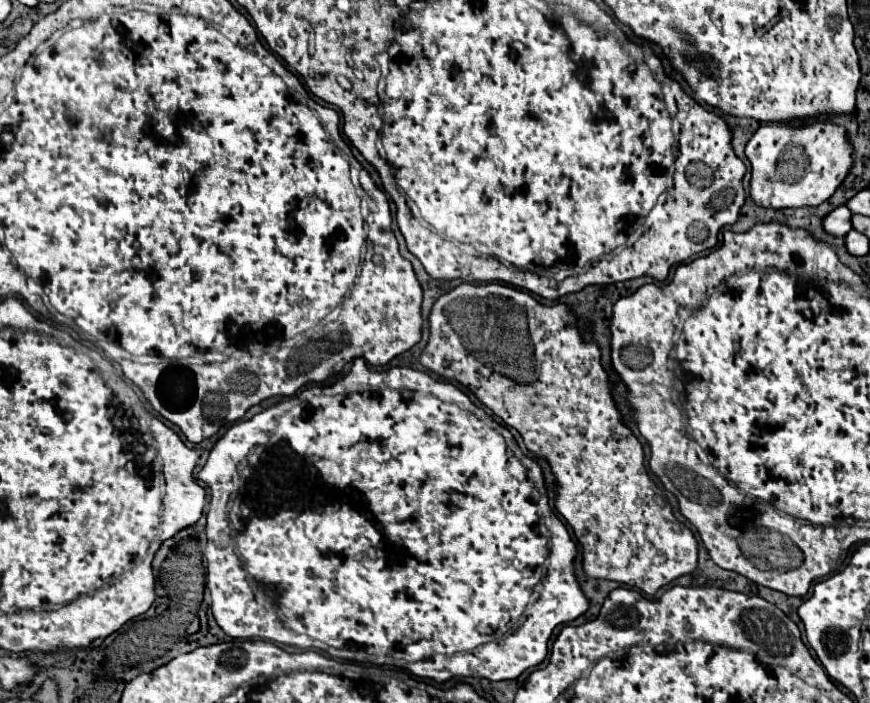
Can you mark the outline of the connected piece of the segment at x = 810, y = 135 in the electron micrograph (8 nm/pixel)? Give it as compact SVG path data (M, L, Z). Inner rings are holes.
M817 121L809 127L761 125L745 147L751 161L751 199L763 209L807 207L827 201L841 185L851 167L851 145L845 127L831 121ZM797 133L797 145L793 143Z

